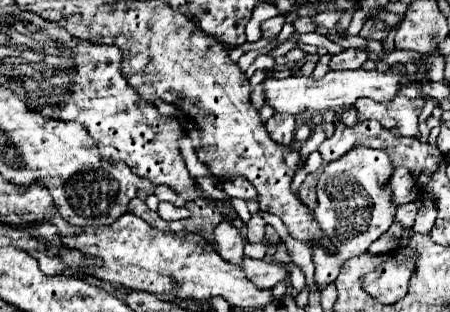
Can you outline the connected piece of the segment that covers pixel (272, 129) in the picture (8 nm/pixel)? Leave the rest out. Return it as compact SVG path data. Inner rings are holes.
M273 114L273 118L269 118L265 122L269 136L279 142L279 144L291 144L293 136L295 136L295 116L293 114Z

